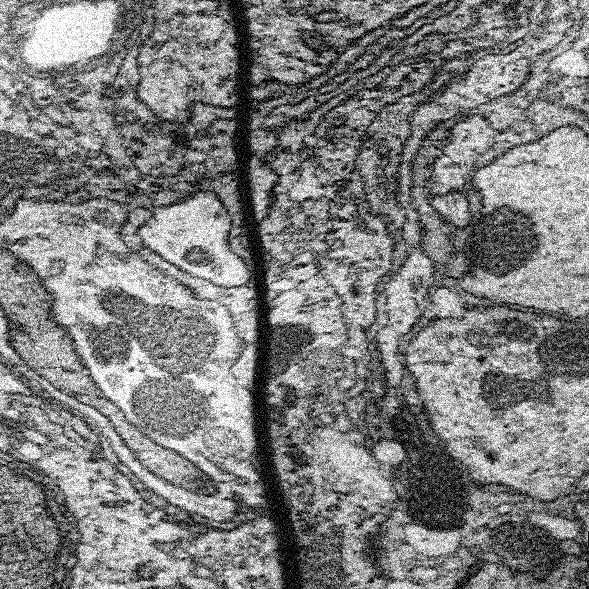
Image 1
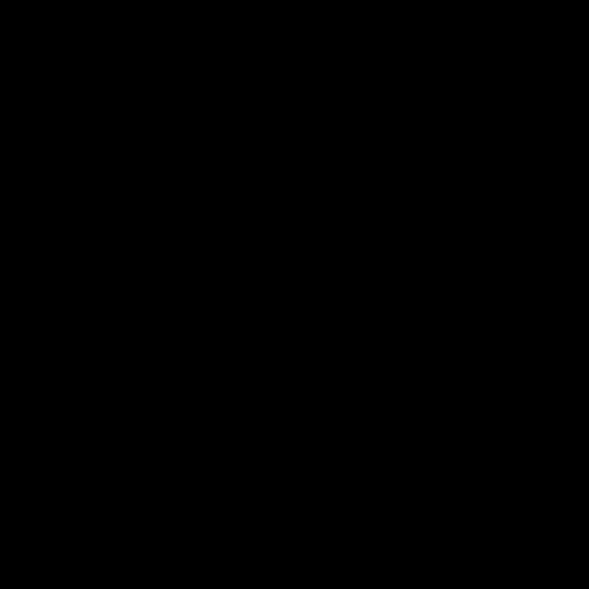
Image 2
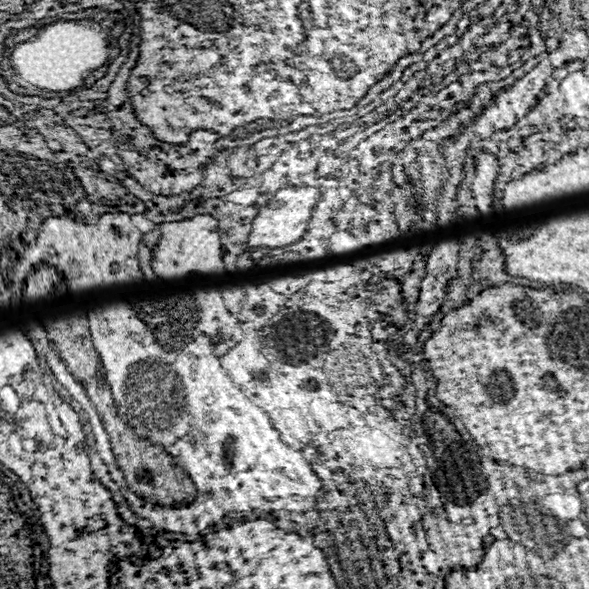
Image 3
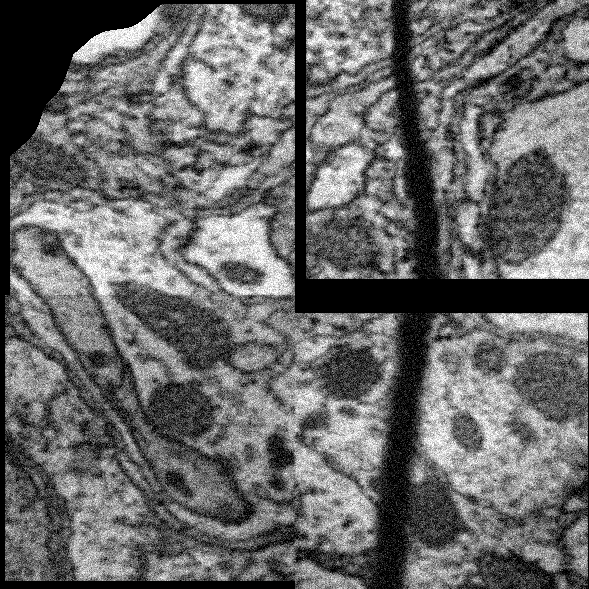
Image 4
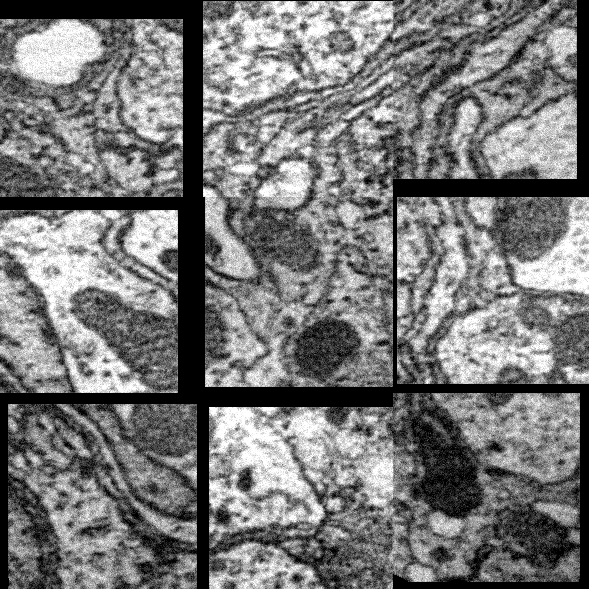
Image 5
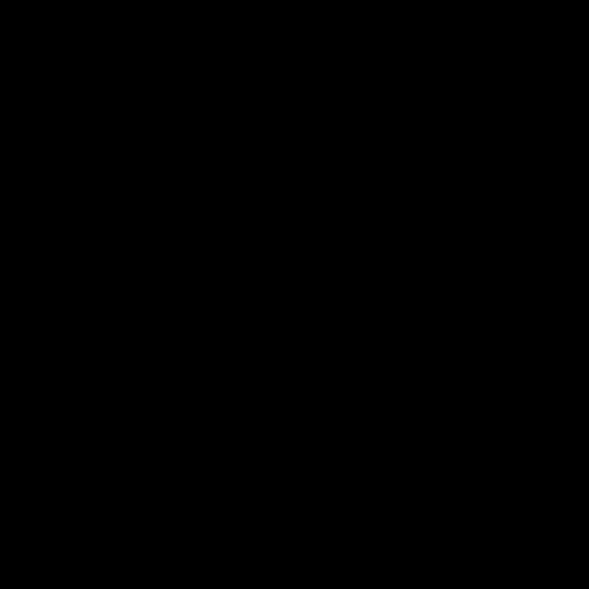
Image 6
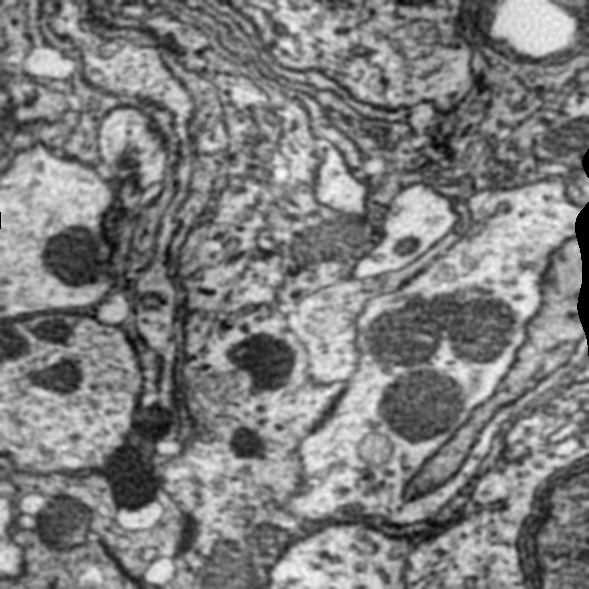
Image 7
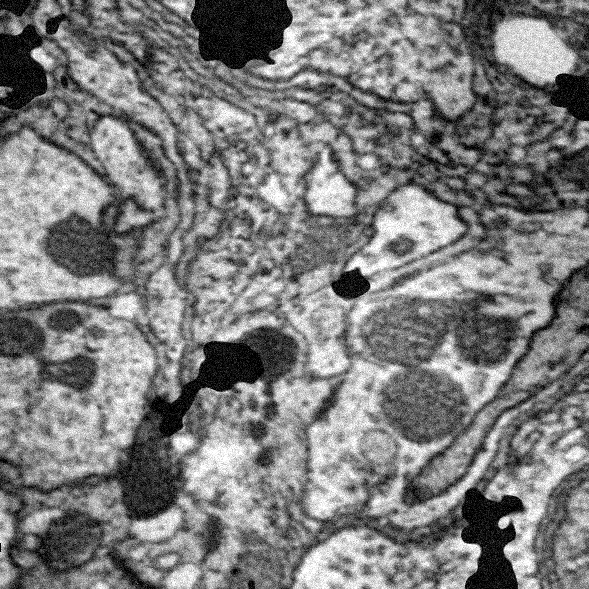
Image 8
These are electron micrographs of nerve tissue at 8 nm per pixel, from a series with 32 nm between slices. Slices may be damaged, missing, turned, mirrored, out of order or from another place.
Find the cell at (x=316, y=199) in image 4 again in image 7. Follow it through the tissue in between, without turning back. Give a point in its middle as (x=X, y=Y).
(x=337, y=188)

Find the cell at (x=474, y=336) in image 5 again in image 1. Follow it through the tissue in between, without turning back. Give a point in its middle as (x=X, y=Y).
(x=521, y=395)

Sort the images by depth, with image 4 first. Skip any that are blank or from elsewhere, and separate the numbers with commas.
4, 3, 5, 1, 8, 7

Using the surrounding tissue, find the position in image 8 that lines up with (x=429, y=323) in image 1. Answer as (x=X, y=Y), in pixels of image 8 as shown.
(x=139, y=328)

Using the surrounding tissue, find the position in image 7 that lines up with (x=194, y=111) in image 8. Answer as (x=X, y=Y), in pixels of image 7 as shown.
(x=210, y=86)

